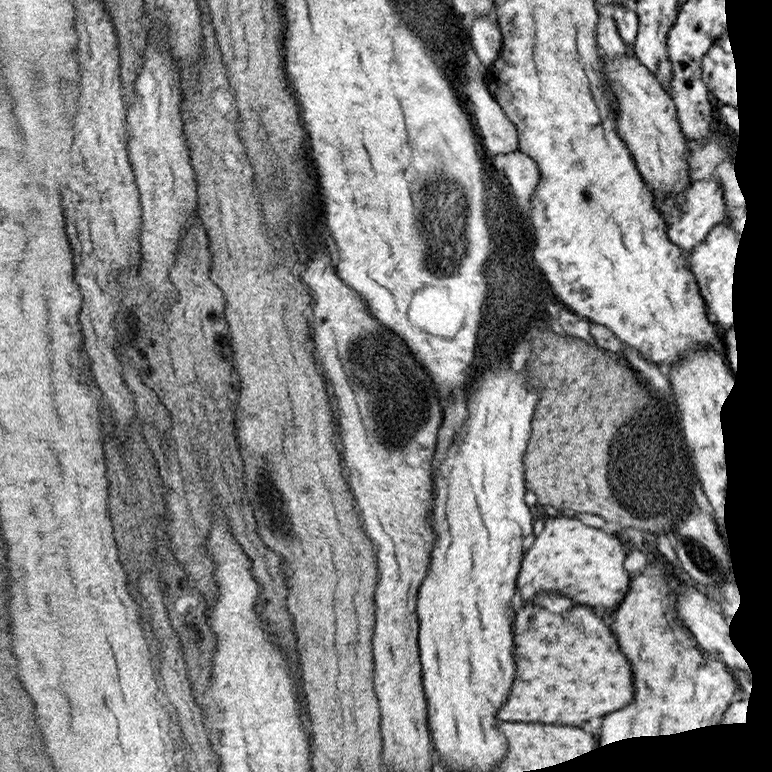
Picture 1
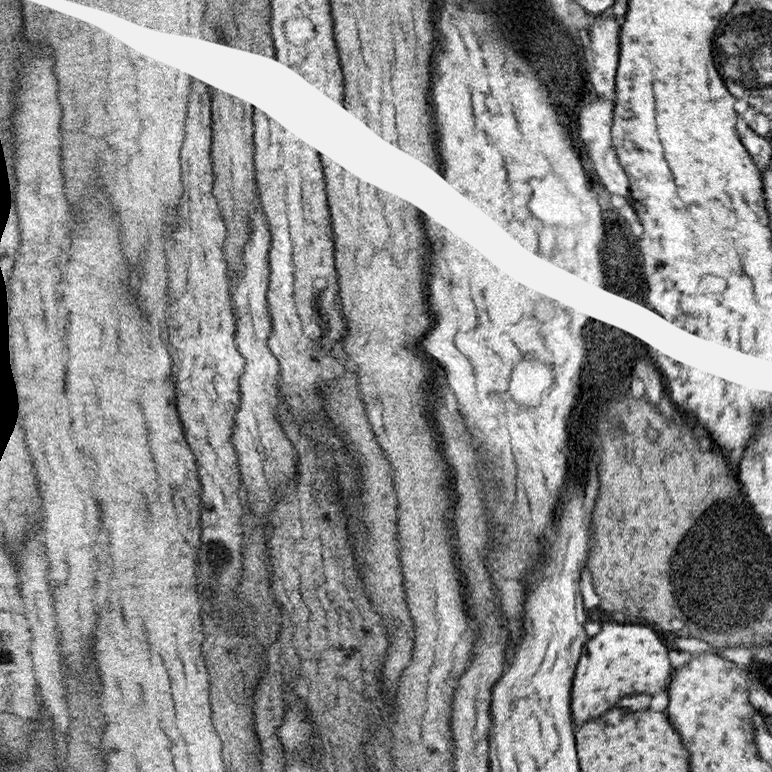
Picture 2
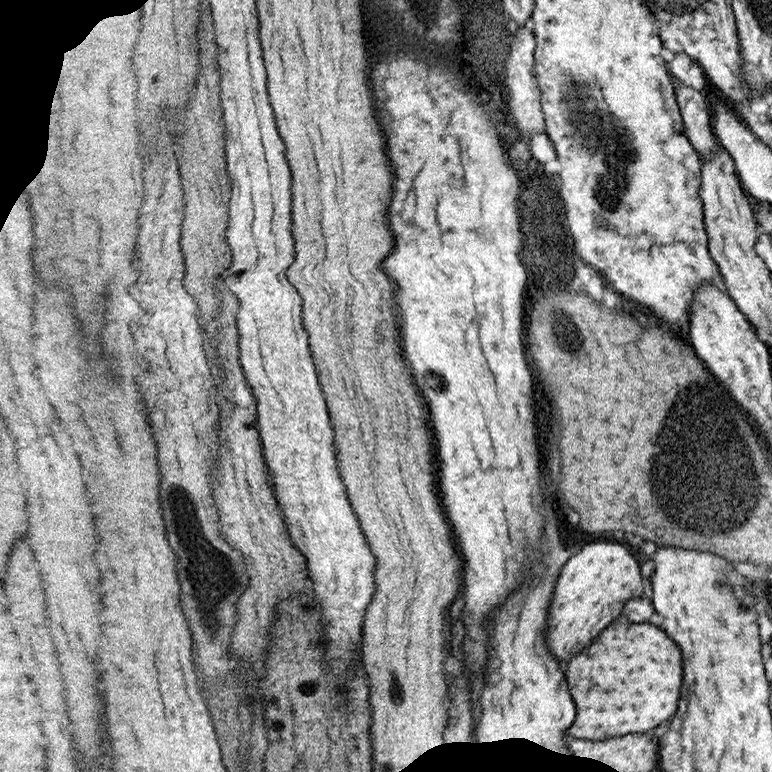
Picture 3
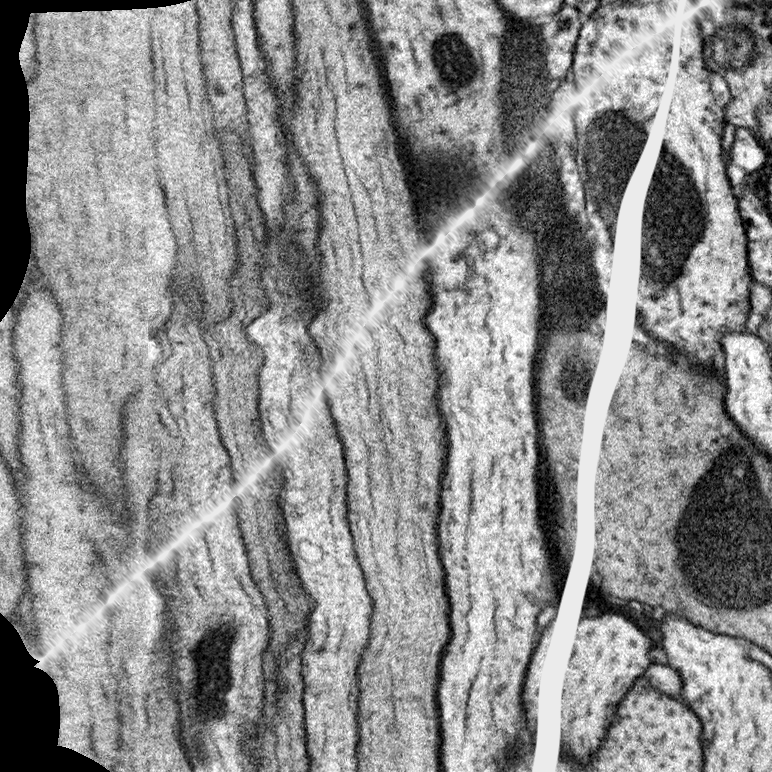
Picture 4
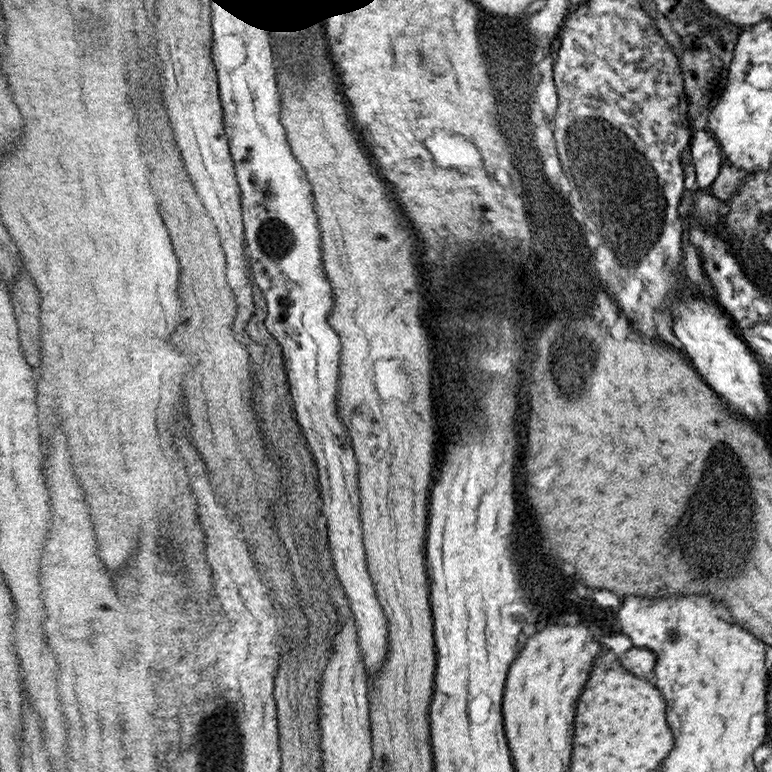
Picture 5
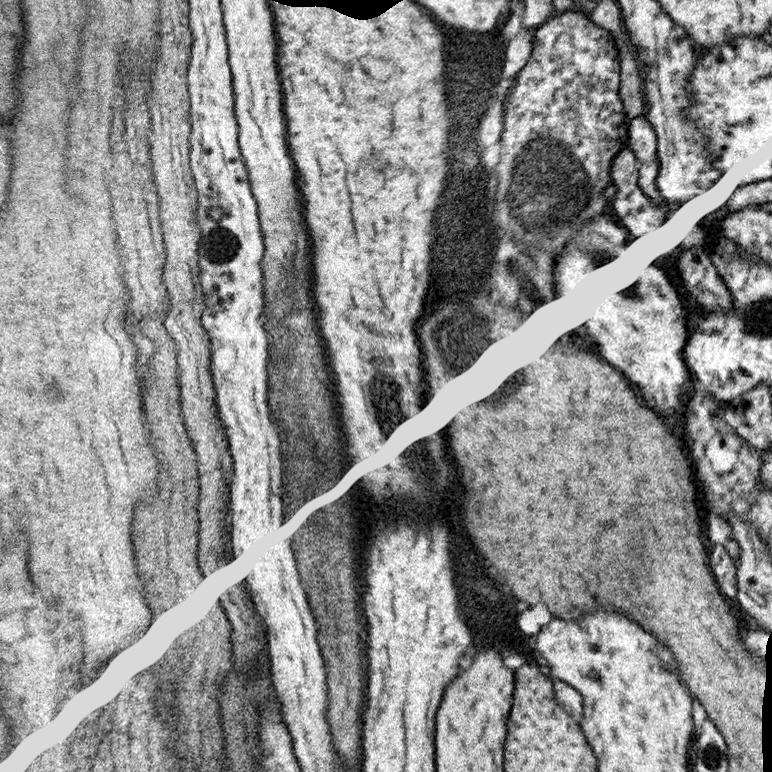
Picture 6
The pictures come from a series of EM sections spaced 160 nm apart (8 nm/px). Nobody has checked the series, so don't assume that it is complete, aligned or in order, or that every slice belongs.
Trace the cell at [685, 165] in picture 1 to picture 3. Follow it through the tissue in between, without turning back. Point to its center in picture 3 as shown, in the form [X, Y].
[731, 222]

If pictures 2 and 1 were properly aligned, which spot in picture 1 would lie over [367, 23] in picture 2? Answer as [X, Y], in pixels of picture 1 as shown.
[224, 11]

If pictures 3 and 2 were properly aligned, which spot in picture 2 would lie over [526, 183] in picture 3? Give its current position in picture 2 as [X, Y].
[594, 231]

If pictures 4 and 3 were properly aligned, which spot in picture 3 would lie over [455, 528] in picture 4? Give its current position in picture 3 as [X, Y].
[450, 488]

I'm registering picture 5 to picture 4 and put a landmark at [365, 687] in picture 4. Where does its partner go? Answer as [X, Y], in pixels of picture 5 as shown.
[377, 708]

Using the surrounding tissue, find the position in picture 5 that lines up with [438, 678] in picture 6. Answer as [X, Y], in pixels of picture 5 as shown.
[494, 670]

